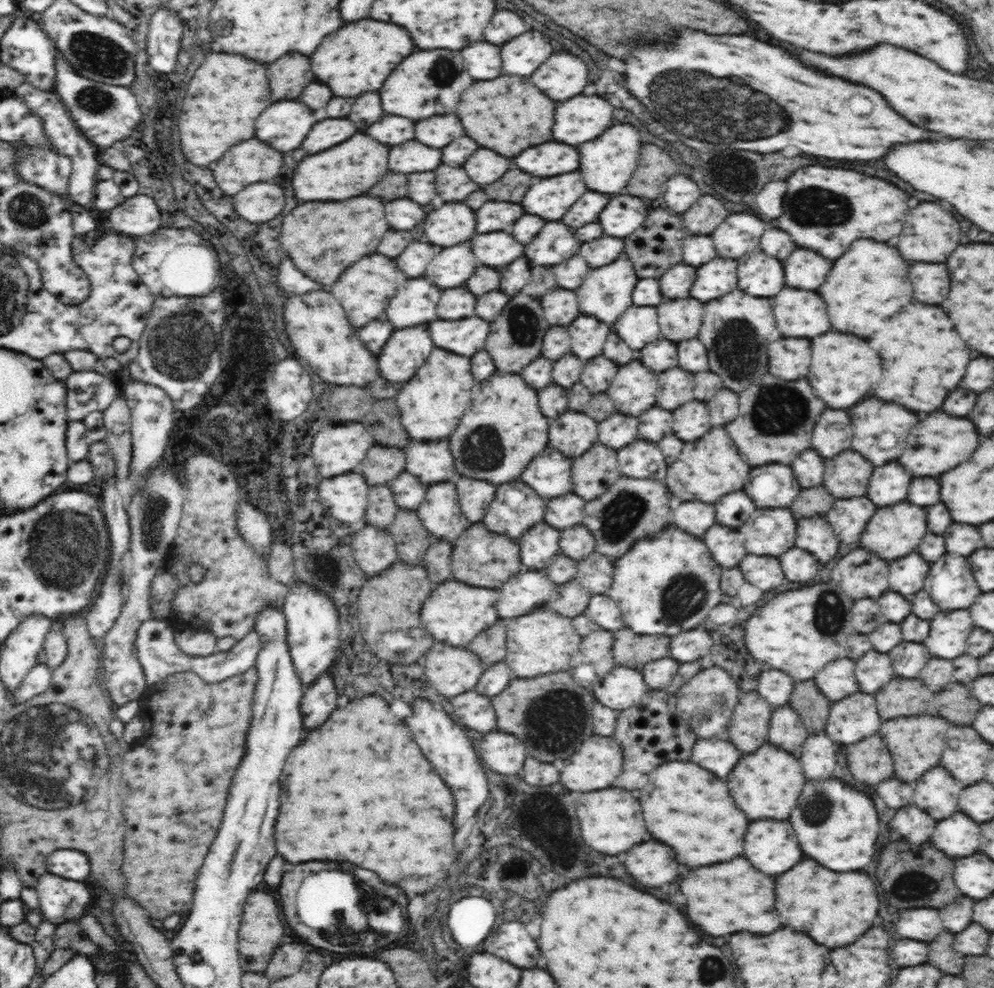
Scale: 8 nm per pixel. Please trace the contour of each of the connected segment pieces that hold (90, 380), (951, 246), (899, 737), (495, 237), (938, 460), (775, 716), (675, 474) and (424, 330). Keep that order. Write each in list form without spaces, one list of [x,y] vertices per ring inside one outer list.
[[[73,371],[65,381],[66,408],[70,421],[83,421],[94,411],[103,411],[120,395],[120,386],[96,371]]]
[[[922,202],[916,208],[912,208],[906,214],[906,224],[902,234],[894,236],[888,242],[888,246],[896,246],[904,258],[918,262],[946,262],[948,254],[954,252],[958,244],[962,244],[962,232],[956,218],[934,202]]]
[[[910,716],[910,718],[894,718],[884,722],[880,734],[894,758],[896,778],[912,782],[918,780],[918,776],[922,776],[924,770],[934,768],[940,762],[942,746],[946,746],[948,726],[950,724],[946,724],[944,718],[934,718],[934,716]]]
[[[504,232],[476,234],[472,238],[472,248],[476,258],[486,266],[506,266],[524,256],[524,246]]]
[[[932,412],[914,426],[910,438],[906,440],[904,452],[898,458],[904,468],[914,476],[938,476],[950,468],[956,468],[960,462],[968,460],[978,448],[978,432],[974,424],[966,418],[954,418],[946,412]]]
[[[786,705],[773,708],[771,716],[768,743],[772,743],[781,749],[792,752],[796,758],[800,758],[802,743],[806,740],[808,732],[798,712]]]
[[[712,428],[706,436],[696,442],[684,444],[680,458],[668,468],[666,484],[680,500],[702,500],[702,502],[718,502],[724,494],[742,490],[750,474],[750,466],[742,460],[736,444],[726,434],[724,428]]]
[[[428,324],[394,330],[378,356],[380,374],[390,382],[408,382],[434,350]]]

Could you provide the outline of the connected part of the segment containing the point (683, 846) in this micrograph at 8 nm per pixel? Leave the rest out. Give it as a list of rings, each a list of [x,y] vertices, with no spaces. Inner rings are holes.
[[[666,762],[654,770],[650,786],[640,794],[648,830],[656,840],[672,846],[682,864],[708,866],[742,856],[748,818],[736,808],[722,778],[694,762]]]

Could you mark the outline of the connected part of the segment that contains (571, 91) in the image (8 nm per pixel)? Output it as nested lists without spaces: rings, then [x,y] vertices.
[[[558,52],[558,54],[552,54],[530,76],[530,82],[534,82],[552,100],[562,102],[582,94],[588,82],[588,68],[578,56]]]

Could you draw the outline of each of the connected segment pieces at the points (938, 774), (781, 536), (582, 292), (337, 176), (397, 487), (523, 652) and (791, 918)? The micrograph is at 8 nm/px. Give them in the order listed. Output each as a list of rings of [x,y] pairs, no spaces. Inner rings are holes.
[[[934,768],[918,780],[914,800],[920,810],[928,812],[936,820],[942,820],[958,812],[956,802],[962,788],[962,782],[954,780],[944,768]]]
[[[756,510],[754,518],[740,528],[748,554],[780,556],[794,546],[796,520],[790,510]]]
[[[626,254],[620,255],[612,264],[602,266],[598,270],[592,270],[588,278],[584,278],[584,284],[576,290],[576,296],[580,300],[580,312],[596,316],[602,322],[614,322],[618,320],[628,306],[632,306],[632,290],[639,278],[634,272],[634,265]]]
[[[354,134],[346,142],[322,152],[308,156],[300,162],[294,176],[294,190],[300,200],[346,200],[368,192],[376,182],[380,182],[388,172],[388,148],[366,134]]]
[[[402,472],[396,480],[390,480],[388,484],[394,492],[394,500],[400,506],[400,510],[416,510],[424,500],[424,494],[428,488],[426,483],[410,472]]]
[[[536,610],[532,614],[506,620],[506,634],[508,634],[506,662],[510,664],[512,672],[518,678],[534,678],[540,674],[566,670],[572,652],[580,644],[580,636],[574,632],[572,620],[552,610]]]
[[[802,860],[786,874],[776,878],[776,910],[790,928],[804,930],[818,944],[828,948],[848,946],[856,942],[874,922],[880,908],[876,886],[866,874],[834,874],[818,862]]]

